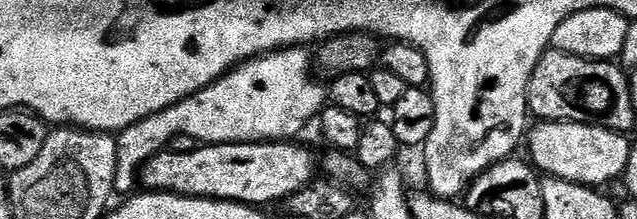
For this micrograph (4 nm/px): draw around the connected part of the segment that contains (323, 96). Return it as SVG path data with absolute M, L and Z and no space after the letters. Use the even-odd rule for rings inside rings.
M304 47L282 48L279 52L270 52L268 56L259 56L238 64L236 68L225 73L214 84L209 84L186 100L156 112L154 116L143 118L123 129L116 137L117 169L115 170L114 193L129 194L134 191L133 183L139 180L139 173L147 161L155 154L166 151L173 139L179 135L197 138L202 146L206 144L244 144L246 142L285 142L297 135L320 117L327 104L327 88L315 79L311 71L311 56Z

